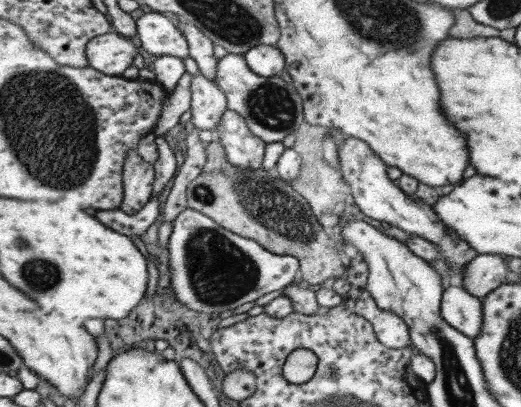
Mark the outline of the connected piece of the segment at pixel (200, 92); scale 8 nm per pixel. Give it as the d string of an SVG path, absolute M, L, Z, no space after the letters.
M198 73L189 83L189 109L189 120L196 129L215 133L221 114L227 109L225 95L217 85Z

